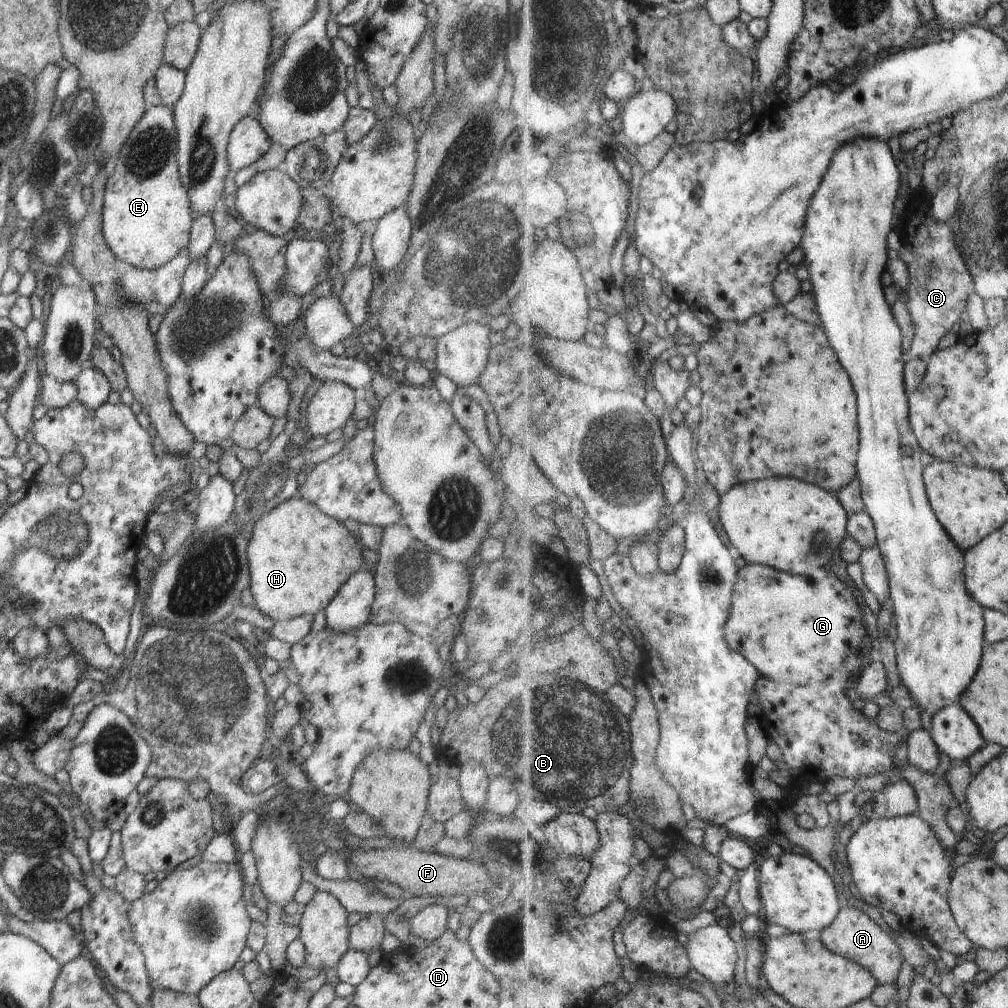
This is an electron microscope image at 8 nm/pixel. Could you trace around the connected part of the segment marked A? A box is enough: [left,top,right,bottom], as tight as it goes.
[821,906,905,984]

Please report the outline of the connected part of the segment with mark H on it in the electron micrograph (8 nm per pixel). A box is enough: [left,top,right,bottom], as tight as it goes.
[248,496,366,621]

